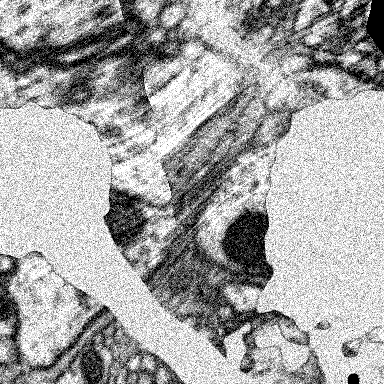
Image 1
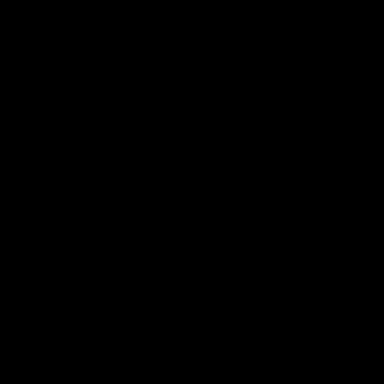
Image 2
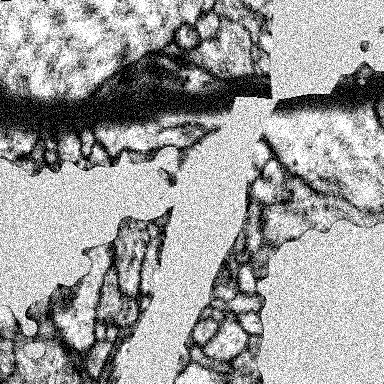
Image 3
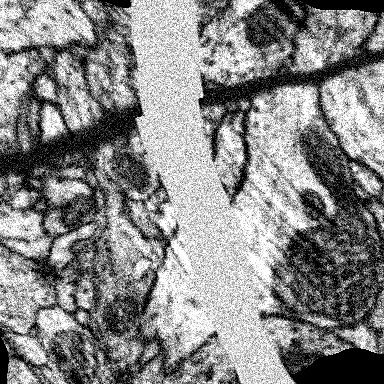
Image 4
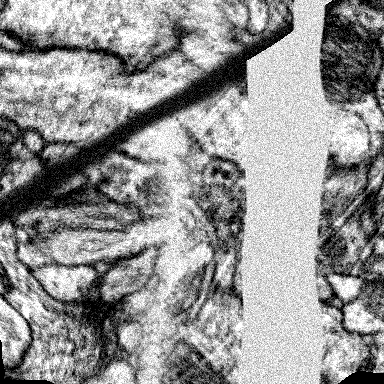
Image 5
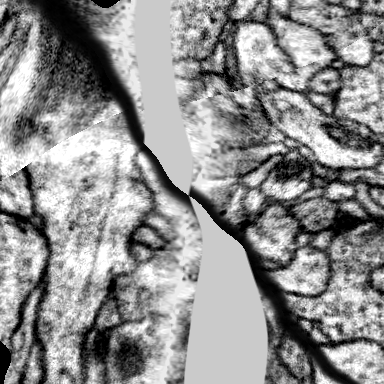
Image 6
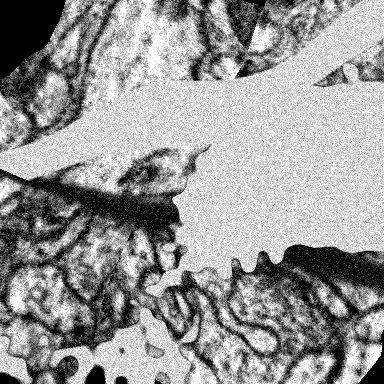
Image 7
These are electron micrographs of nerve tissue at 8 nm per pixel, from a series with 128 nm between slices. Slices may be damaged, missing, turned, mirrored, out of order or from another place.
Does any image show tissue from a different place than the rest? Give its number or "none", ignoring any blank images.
1

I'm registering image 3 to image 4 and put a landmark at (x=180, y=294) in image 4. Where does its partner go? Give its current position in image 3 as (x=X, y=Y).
(x=317, y=137)

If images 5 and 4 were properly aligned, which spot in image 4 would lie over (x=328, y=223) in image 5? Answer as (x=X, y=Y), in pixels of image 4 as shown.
(x=133, y=306)

